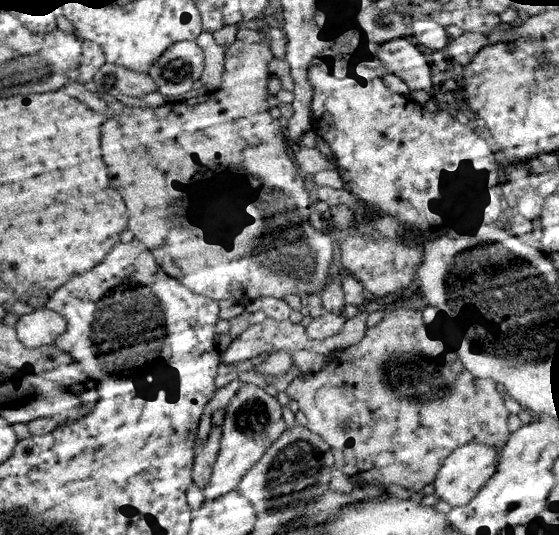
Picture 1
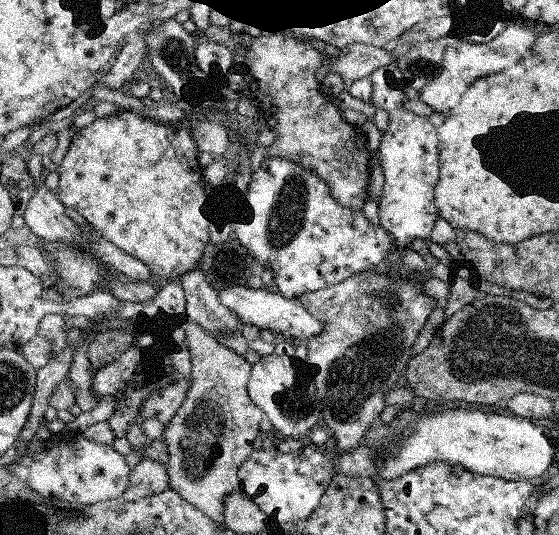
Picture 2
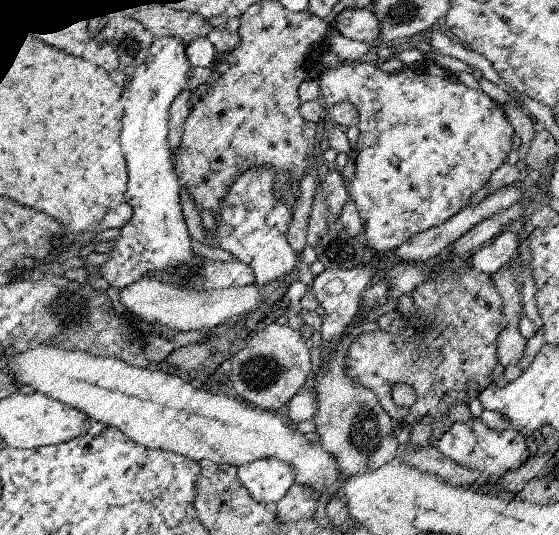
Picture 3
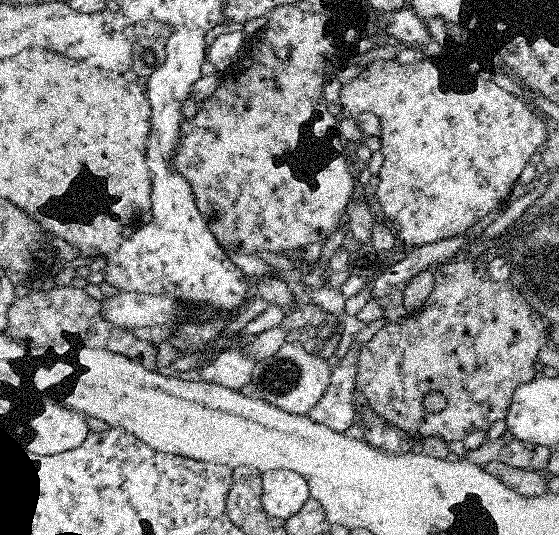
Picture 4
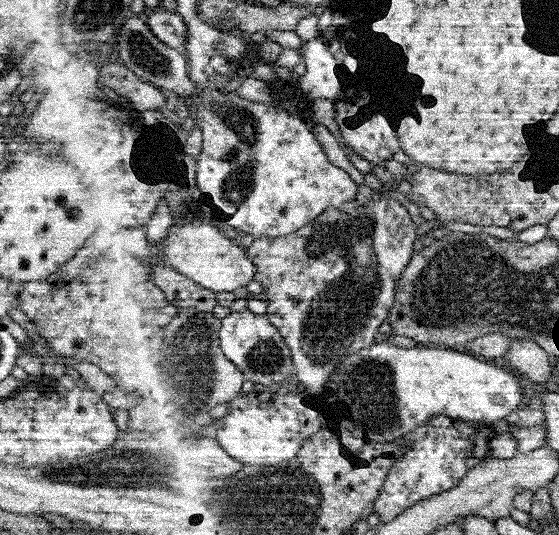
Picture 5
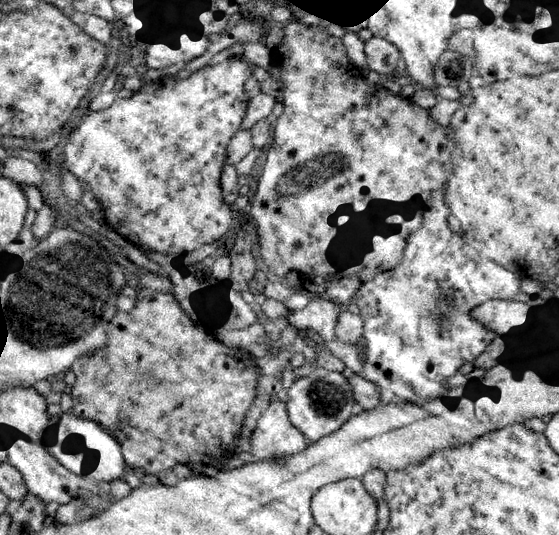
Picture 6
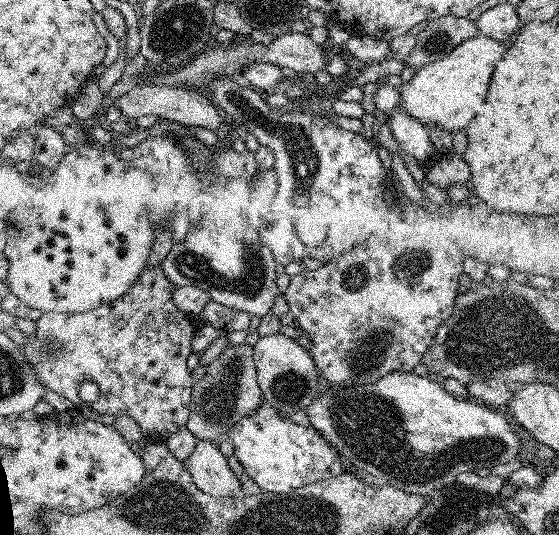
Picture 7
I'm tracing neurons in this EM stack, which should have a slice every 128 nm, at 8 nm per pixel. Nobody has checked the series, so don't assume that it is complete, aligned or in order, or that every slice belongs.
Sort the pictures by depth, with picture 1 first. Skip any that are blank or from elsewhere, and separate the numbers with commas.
1, 6, 4, 3, 2, 5, 7

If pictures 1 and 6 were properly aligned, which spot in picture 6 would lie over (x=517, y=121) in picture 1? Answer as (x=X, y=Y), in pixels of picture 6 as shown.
(x=54, y=110)

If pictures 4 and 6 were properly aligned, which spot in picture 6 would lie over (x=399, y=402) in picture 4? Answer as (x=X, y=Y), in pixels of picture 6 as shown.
(x=216, y=421)

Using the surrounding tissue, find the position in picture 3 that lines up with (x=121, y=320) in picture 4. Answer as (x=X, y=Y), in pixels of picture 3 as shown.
(x=97, y=313)

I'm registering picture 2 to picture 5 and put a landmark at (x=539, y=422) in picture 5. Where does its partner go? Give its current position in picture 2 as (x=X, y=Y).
(x=554, y=489)

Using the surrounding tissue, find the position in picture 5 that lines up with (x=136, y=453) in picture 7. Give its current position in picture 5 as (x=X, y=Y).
(x=108, y=416)

